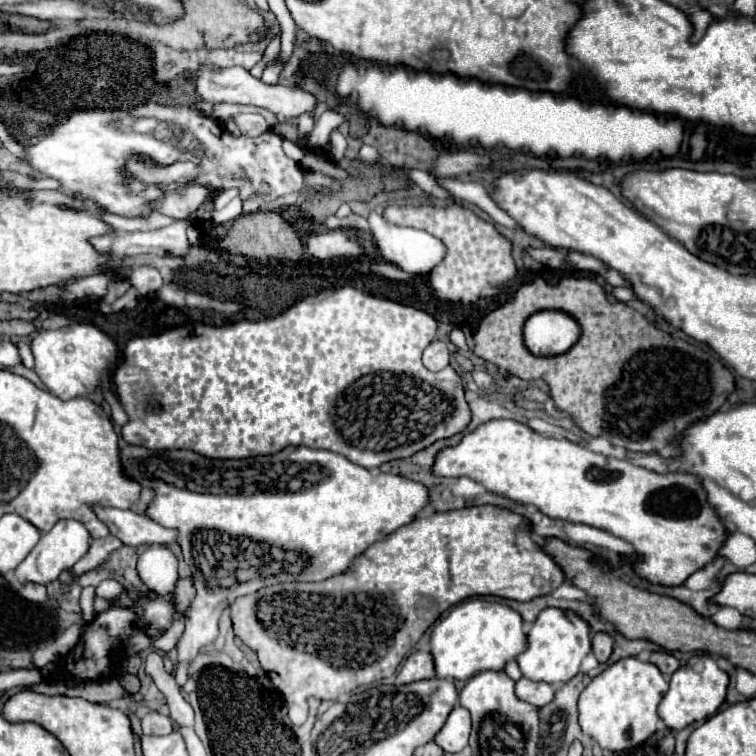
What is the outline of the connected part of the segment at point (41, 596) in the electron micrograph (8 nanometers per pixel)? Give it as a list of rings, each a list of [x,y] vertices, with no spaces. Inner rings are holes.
[[[24,584],[20,588],[20,596],[26,598],[28,602],[34,602],[34,604],[44,604],[50,600],[46,586],[42,586],[42,584]]]

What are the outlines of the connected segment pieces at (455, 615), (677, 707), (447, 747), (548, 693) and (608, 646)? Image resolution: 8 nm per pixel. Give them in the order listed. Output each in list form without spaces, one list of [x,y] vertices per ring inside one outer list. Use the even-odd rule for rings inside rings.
[[[472,598],[456,604],[434,624],[430,644],[438,678],[468,680],[484,670],[502,672],[510,660],[516,660],[528,648],[528,638],[524,620],[516,610],[500,602]]]
[[[700,654],[688,660],[686,666],[680,666],[670,678],[670,690],[658,704],[658,716],[670,730],[682,730],[692,722],[702,722],[710,718],[724,702],[728,688],[728,674],[718,668],[718,664],[708,656]]]
[[[454,706],[454,710],[448,714],[448,720],[436,734],[434,742],[444,752],[454,754],[468,744],[468,734],[470,734],[470,712],[462,706]]]
[[[520,678],[516,682],[516,694],[520,700],[534,704],[538,708],[542,708],[554,700],[554,688],[550,684],[534,682],[530,678]]]
[[[606,632],[594,634],[592,652],[598,658],[598,662],[606,662],[610,658],[610,654],[612,654],[612,648],[614,648],[614,640],[612,640],[610,634],[606,634]]]

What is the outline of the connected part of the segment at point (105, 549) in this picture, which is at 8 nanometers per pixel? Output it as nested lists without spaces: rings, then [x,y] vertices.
[[[108,534],[106,538],[100,538],[100,540],[92,540],[88,554],[86,554],[82,560],[76,562],[76,566],[72,568],[72,572],[84,574],[84,572],[96,568],[98,564],[102,564],[102,562],[104,562],[116,548],[120,548],[120,546],[122,546],[122,542],[118,542],[112,534]]]

